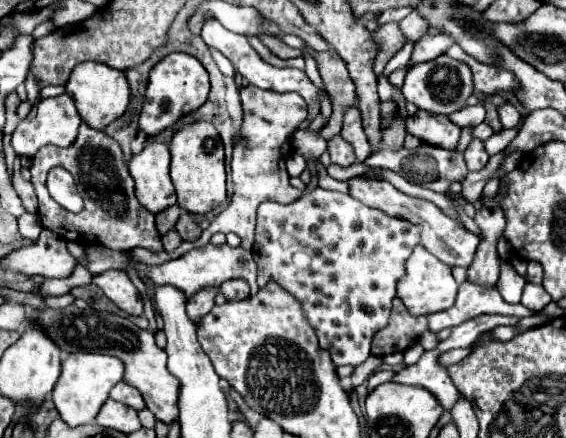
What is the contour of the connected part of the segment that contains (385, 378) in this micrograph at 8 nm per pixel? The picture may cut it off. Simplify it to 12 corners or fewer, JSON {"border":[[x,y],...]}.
{"border":[[378,370],[368,378],[368,390],[392,382],[394,370]]}

